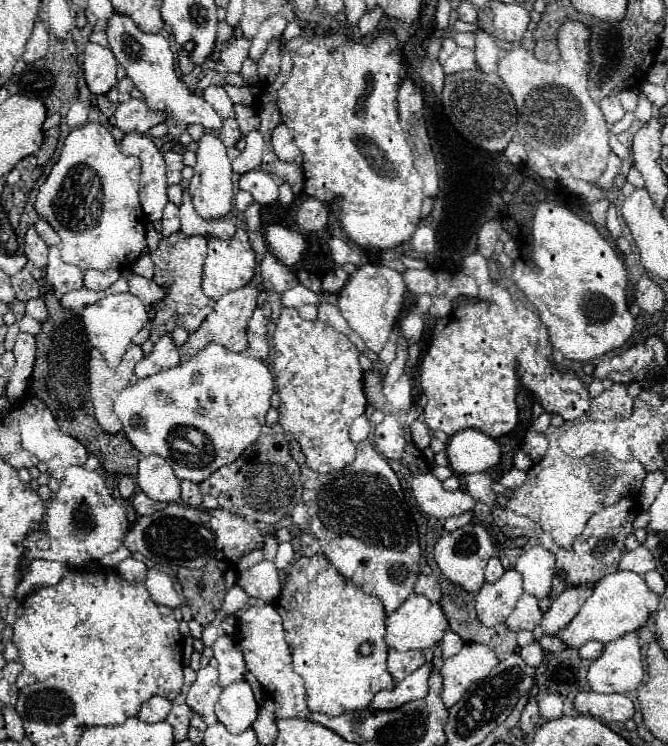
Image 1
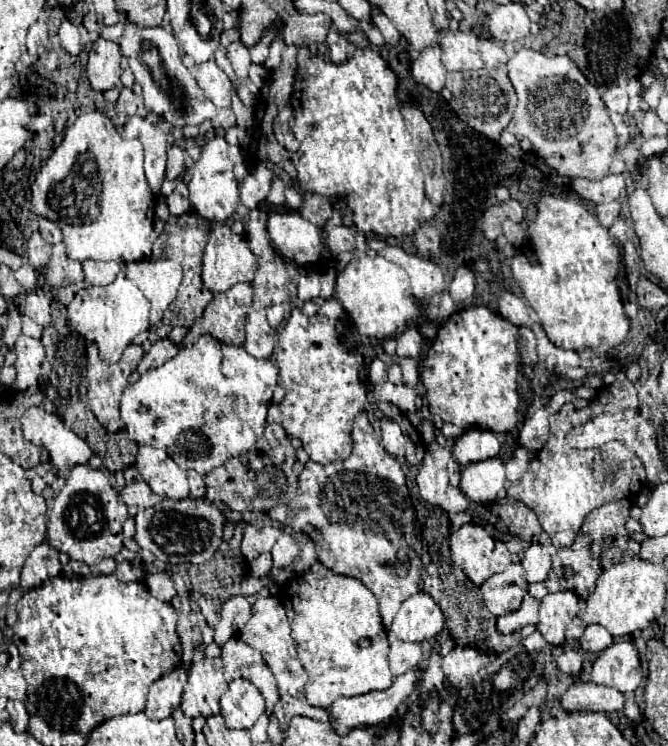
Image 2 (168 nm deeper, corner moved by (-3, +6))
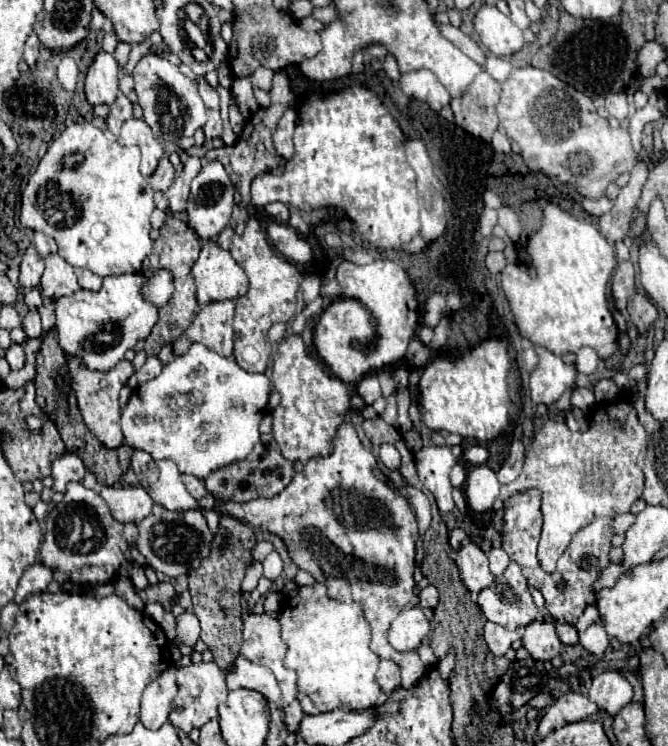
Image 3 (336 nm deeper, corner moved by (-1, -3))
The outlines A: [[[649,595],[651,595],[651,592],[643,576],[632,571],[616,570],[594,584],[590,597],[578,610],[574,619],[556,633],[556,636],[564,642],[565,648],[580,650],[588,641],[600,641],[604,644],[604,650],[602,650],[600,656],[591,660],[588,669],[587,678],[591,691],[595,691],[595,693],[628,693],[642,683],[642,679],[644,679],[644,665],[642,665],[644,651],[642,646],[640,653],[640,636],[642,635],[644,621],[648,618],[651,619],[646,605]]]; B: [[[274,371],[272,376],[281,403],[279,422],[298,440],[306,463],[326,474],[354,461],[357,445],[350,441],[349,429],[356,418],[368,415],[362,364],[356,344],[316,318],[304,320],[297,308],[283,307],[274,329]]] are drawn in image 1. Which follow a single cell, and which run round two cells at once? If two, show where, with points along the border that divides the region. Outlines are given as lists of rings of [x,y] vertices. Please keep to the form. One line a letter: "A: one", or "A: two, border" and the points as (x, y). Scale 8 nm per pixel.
A: two, border (640, 631), (631, 630), (626, 632), (611, 640), (605, 646)
B: one

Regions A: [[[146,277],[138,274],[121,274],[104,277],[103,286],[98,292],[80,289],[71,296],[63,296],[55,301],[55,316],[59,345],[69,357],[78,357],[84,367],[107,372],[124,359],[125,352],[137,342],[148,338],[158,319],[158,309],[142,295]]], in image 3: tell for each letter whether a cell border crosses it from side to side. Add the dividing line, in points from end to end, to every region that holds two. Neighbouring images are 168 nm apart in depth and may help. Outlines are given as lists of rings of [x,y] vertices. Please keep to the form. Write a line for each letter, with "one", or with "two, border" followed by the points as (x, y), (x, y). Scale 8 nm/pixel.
A: one

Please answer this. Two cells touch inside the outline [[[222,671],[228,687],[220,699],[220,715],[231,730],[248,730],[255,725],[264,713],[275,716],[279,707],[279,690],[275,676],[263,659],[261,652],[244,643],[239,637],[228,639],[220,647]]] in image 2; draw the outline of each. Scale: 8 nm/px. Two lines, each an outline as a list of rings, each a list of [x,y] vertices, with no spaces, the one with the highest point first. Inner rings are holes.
[[[239,637],[228,639],[220,647],[222,671],[226,682],[234,679],[245,679],[256,687],[266,701],[265,712],[275,716],[279,707],[279,690],[275,676],[263,659],[261,652],[244,643]]]
[[[234,679],[220,699],[220,715],[231,730],[248,730],[255,725],[266,709],[266,701],[253,684]]]

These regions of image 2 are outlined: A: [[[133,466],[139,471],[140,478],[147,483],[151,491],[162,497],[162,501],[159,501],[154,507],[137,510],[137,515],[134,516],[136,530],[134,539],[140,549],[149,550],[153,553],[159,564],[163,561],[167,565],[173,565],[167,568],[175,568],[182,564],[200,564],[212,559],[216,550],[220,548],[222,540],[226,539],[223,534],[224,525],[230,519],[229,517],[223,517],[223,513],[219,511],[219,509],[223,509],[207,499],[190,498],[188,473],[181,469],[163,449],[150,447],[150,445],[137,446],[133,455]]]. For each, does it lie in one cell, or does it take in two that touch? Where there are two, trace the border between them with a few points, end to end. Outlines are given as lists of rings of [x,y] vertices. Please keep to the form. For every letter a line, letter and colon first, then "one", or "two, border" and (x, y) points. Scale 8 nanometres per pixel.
A: two, border (189, 497), (186, 496), (179, 500), (162, 498)

